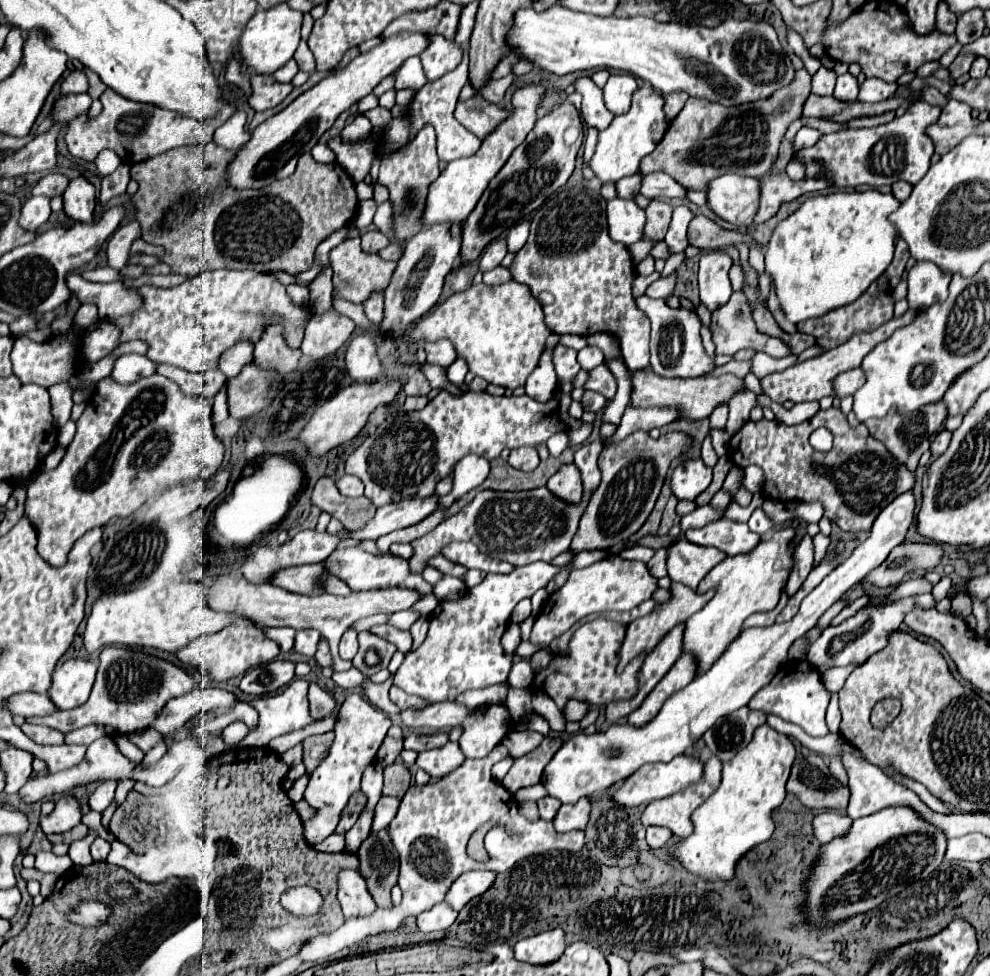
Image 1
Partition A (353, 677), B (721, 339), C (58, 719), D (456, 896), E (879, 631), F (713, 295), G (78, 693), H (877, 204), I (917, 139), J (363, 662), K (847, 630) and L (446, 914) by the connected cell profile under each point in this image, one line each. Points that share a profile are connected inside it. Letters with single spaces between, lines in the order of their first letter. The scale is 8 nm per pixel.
A
B
C
D
E K
F
G
H
I
J
L

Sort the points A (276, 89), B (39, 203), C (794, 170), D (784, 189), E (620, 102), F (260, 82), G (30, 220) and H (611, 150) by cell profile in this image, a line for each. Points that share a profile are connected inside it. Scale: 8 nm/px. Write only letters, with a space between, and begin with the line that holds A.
A F
B G
C
D
E
H

